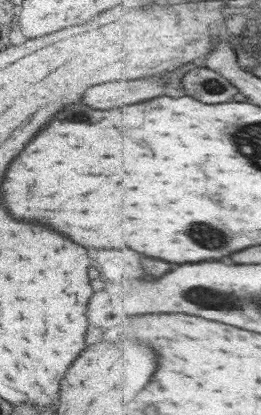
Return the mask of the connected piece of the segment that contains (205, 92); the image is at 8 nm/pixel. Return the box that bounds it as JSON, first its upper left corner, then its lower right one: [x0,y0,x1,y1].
[182,66,240,104]

